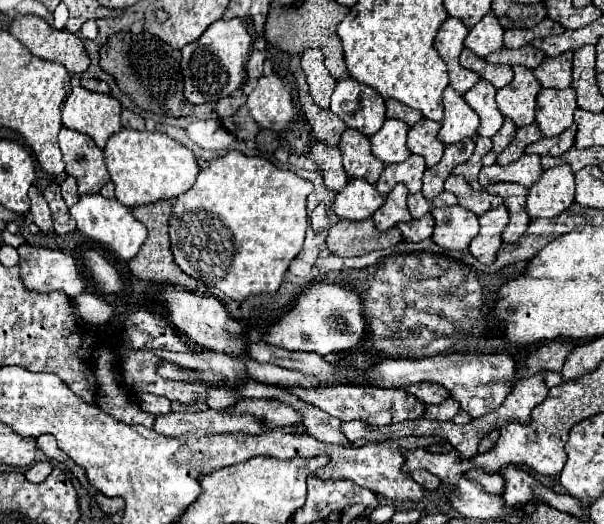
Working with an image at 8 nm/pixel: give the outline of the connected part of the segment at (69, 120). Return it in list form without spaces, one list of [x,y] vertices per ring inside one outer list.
[[[76,85],[62,109],[62,123],[72,131],[86,133],[102,149],[110,135],[122,129],[120,103],[102,93],[88,91]]]

